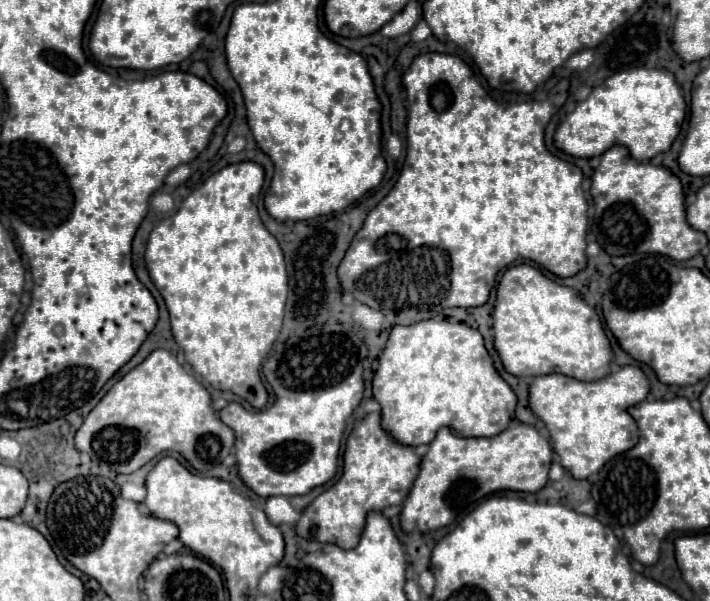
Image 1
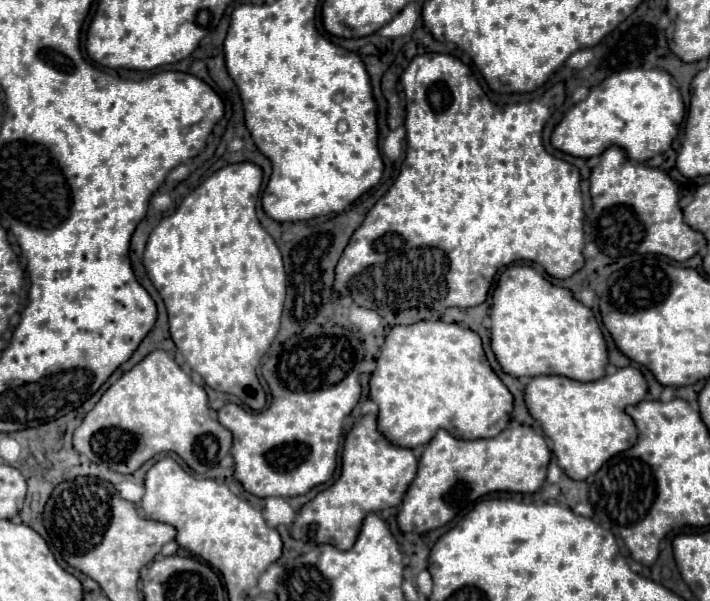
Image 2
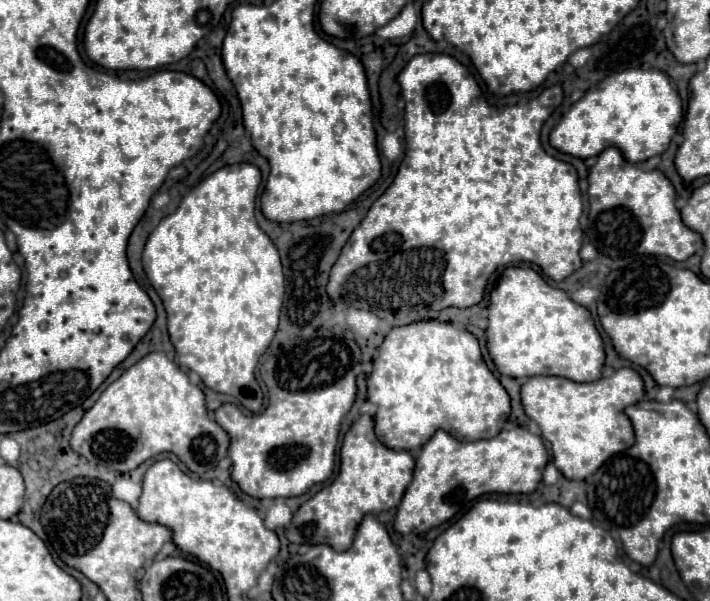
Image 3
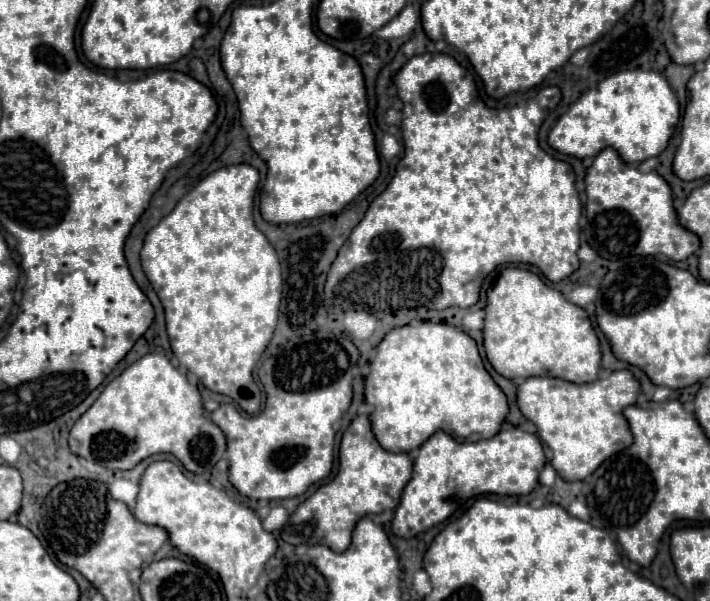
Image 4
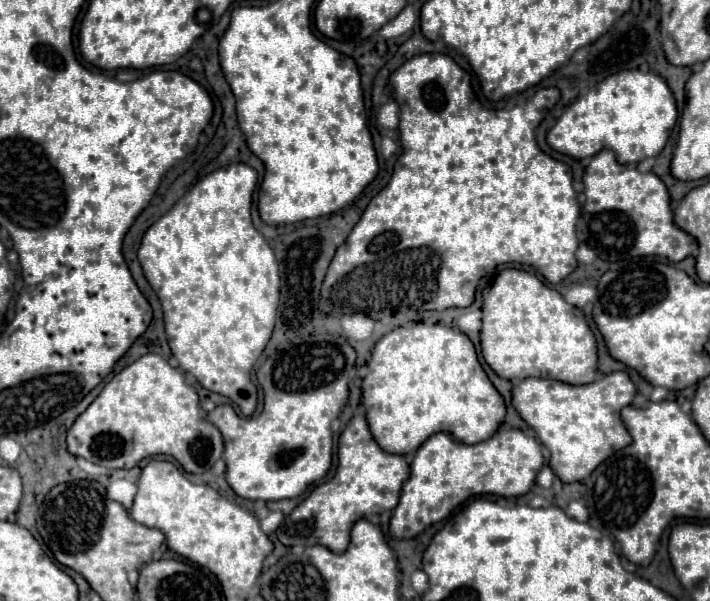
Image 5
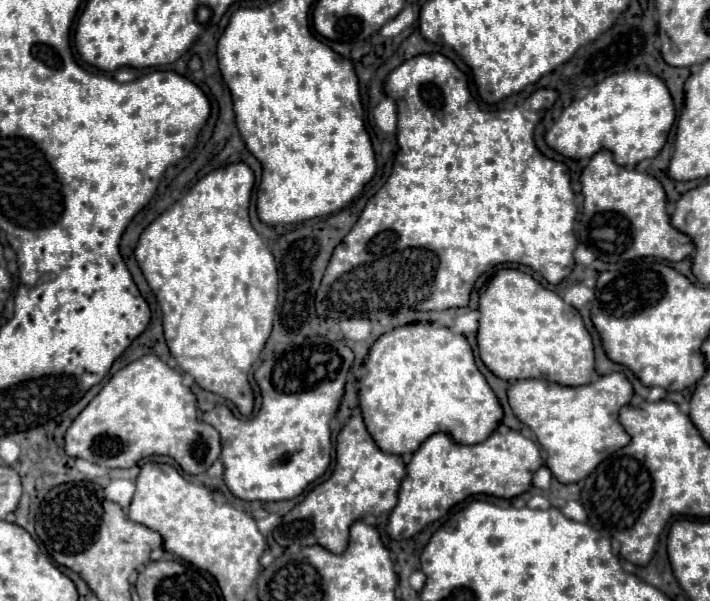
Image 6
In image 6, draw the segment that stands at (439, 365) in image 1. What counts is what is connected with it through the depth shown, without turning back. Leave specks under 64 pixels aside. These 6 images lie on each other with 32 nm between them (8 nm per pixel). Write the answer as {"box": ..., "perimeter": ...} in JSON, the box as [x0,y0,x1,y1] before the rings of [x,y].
{"box":[360,324,504,454],"perimeter":[[[408,324],[380,336],[366,358],[368,374],[360,380],[360,406],[364,422],[374,442],[382,452],[412,454],[432,434],[450,434],[460,444],[484,442],[500,424],[504,410],[490,388],[484,374],[478,370],[474,350],[466,336],[454,334],[444,326]]]}

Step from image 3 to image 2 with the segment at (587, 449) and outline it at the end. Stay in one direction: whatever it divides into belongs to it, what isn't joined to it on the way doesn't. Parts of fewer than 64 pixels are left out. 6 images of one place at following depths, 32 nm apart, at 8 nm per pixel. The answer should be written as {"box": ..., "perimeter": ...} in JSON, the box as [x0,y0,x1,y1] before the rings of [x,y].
{"box":[526,366,648,480],"perimeter":[[[634,366],[620,368],[614,374],[608,374],[594,382],[578,382],[566,376],[536,376],[526,386],[526,406],[534,420],[538,420],[544,428],[544,434],[552,440],[554,456],[558,458],[558,466],[572,478],[572,480],[586,480],[588,476],[596,474],[606,460],[616,456],[618,452],[624,452],[636,444],[636,428],[634,420],[626,414],[626,406],[638,404],[644,400],[648,392],[648,384],[642,376],[642,372]]]}

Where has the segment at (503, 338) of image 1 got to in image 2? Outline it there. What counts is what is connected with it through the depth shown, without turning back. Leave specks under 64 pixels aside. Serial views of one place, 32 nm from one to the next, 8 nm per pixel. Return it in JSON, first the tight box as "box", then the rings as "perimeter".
{"box":[492,266,608,382],"perimeter":[[[510,266],[498,280],[492,308],[492,350],[502,366],[502,370],[510,376],[542,376],[542,374],[560,374],[578,382],[600,380],[606,374],[608,366],[608,344],[600,330],[600,324],[594,312],[574,298],[572,290],[552,284],[532,266]]]}

